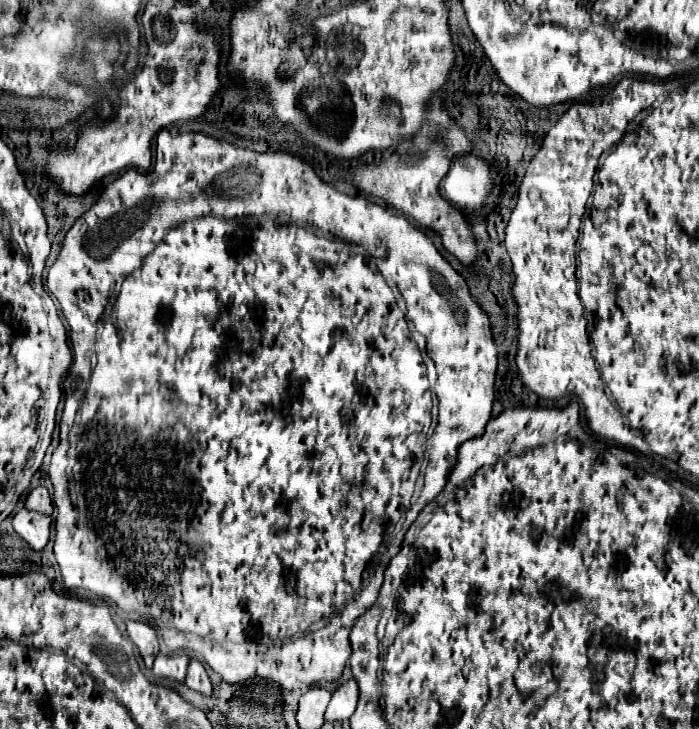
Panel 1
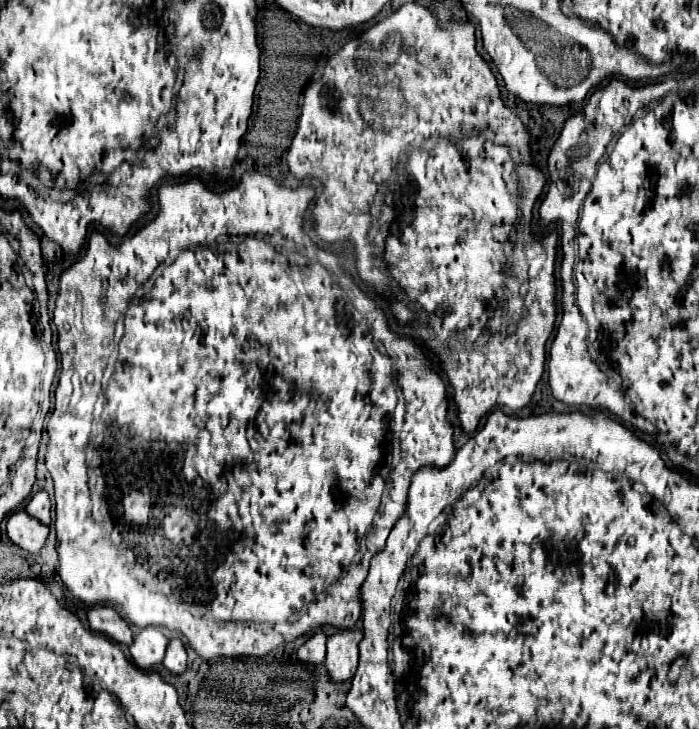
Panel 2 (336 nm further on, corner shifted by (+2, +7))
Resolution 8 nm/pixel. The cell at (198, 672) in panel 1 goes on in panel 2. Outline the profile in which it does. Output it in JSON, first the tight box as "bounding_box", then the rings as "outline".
{"bounding_box":[162,638,186,674],"outline":[[[172,638],[162,662],[172,674],[182,674],[186,670],[186,648],[180,638]]]}

